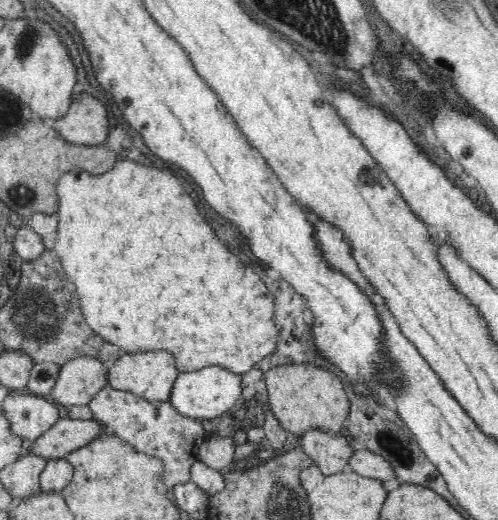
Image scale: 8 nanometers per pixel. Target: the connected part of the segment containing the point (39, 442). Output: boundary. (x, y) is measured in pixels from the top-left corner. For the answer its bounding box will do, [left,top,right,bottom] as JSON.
[25,419,104,460]

